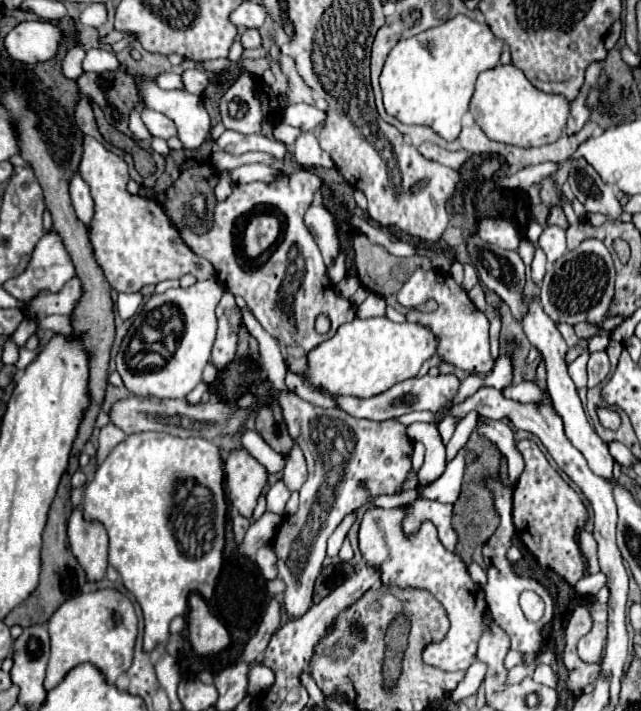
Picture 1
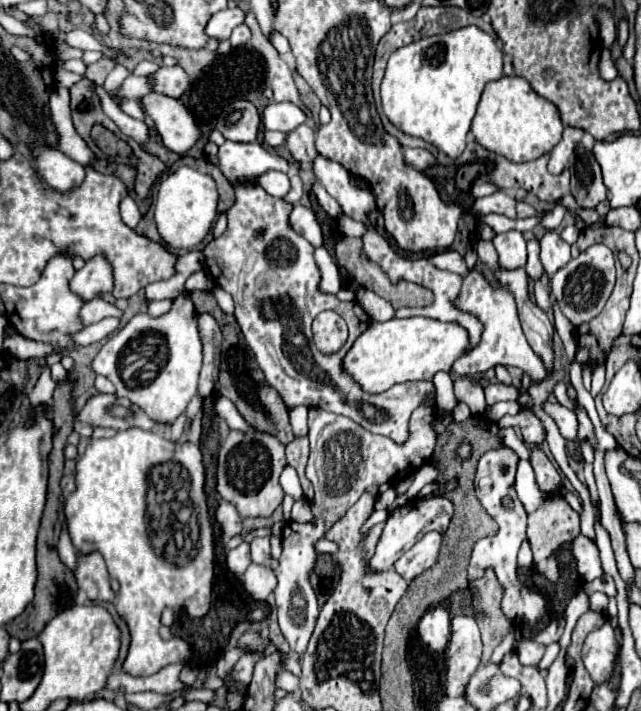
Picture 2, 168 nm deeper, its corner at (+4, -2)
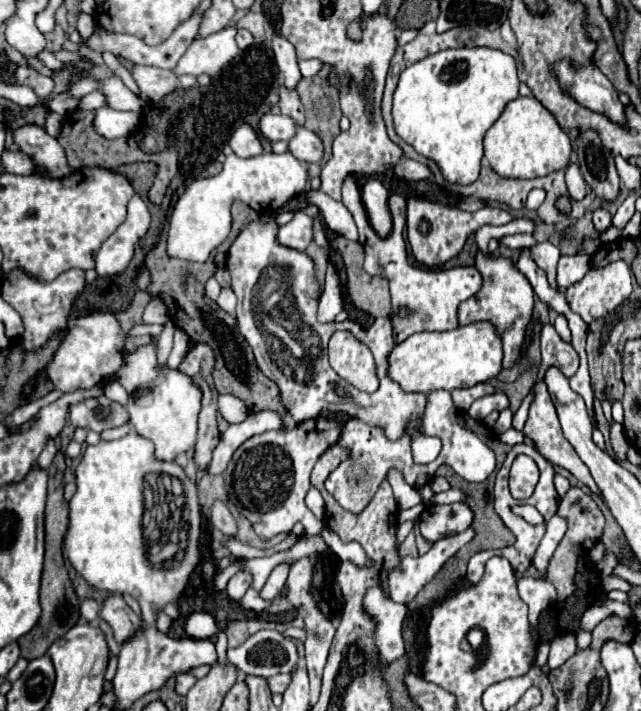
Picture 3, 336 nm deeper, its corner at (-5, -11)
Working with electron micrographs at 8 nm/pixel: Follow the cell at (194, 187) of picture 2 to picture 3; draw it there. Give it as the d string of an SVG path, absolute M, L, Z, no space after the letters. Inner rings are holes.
M270 152L254 158L240 158L236 154L228 156L220 174L210 178L194 179L184 194L176 200L168 228L168 256L194 262L208 260L208 256L230 234L230 206L234 200L248 204L256 212L274 212L280 210L290 198L300 194L306 188L306 182L306 164L296 160L290 152Z

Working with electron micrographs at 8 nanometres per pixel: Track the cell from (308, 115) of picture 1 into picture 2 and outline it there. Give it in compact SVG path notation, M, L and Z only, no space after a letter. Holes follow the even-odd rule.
M269 103L261 115L265 131L291 133L295 127L307 121L305 113L293 103Z

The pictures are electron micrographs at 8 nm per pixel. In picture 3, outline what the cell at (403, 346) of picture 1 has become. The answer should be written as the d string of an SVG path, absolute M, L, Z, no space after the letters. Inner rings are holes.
M490 322L458 326L446 332L416 332L404 342L396 342L388 354L388 376L404 392L434 392L468 388L502 370L502 342Z

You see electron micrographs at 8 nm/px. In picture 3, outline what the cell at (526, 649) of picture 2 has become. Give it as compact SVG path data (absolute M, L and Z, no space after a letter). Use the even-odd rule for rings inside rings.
M564 634L564 636L558 636L552 640L552 646L550 646L550 654L548 654L548 668L554 670L554 668L560 668L572 654L576 652L576 638L572 634Z

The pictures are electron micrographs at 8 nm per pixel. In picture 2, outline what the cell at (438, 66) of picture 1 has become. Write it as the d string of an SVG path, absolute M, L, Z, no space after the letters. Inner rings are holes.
M463 27L445 35L435 35L427 39L419 39L411 45L401 47L389 57L387 71L381 83L381 101L387 119L403 133L419 137L447 157L457 159L467 145L467 133L471 129L471 121L475 117L481 93L489 81L497 81L503 77L503 51L499 49L497 41L481 31L479 27Z

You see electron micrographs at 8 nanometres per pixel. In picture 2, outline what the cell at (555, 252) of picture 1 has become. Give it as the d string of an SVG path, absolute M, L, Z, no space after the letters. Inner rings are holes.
M547 231L541 239L541 263L545 273L551 277L563 265L571 261L571 245L565 243L555 231Z

